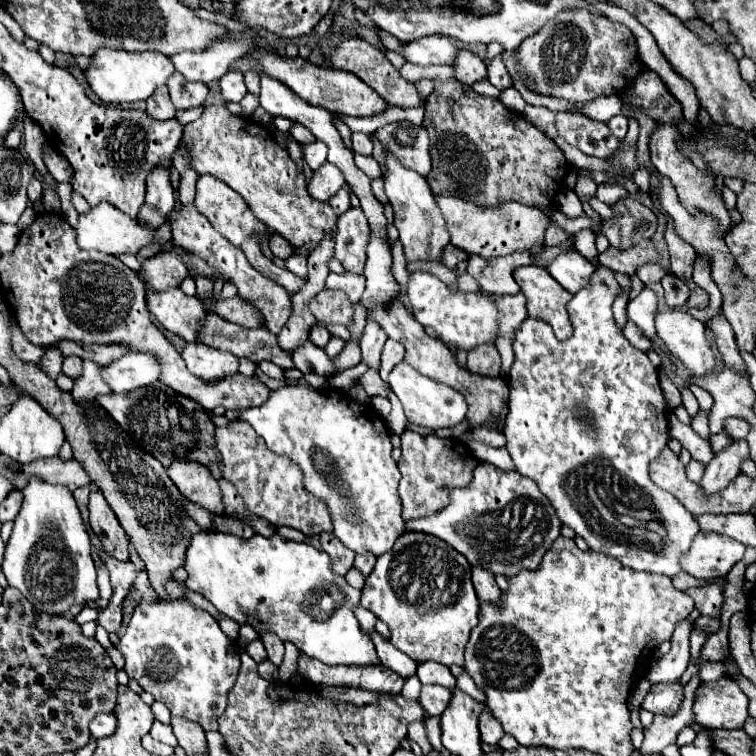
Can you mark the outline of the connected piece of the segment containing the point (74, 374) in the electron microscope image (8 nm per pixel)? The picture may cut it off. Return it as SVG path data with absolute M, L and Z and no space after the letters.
M66 357L64 359L64 367L62 367L64 375L68 375L70 379L78 379L80 371L82 371L82 359L80 357Z

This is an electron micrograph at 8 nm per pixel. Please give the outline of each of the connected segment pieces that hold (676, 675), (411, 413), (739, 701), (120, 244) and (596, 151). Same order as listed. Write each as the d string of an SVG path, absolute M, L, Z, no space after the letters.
M682 619L680 623L676 623L676 631L672 633L670 639L672 643L670 653L666 653L660 661L656 661L646 675L650 683L672 683L682 677L690 661L690 647L688 647L690 633L692 633L690 619Z
M398 363L388 375L388 383L390 383L392 391L396 393L396 397L400 399L410 423L416 423L416 425L436 431L442 427L456 427L460 421L464 421L464 415L468 411L468 403L464 401L464 397L444 383L436 383L428 377L422 377L410 365Z
M718 679L698 689L694 719L706 729L740 729L748 717L748 697L734 679Z
M98 203L96 207L90 209L90 213L80 215L76 235L78 235L80 249L88 249L88 251L96 249L96 251L102 251L108 255L122 255L122 253L136 255L142 247L156 241L156 229L154 227L150 227L148 223L140 225L138 219L124 215L120 209L116 209L110 203Z
M568 109L556 113L556 127L570 145L592 157L606 159L620 143L604 123L594 121L582 113L572 113Z

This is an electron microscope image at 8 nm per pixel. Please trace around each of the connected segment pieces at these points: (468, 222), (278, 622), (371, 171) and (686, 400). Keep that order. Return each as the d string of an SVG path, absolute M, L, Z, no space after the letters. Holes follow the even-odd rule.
M442 195L442 197L436 197L436 203L446 219L450 239L452 239L450 243L460 247L466 253L476 253L484 259L540 247L544 241L544 231L550 225L550 219L538 207L528 207L516 201L502 203L500 207L484 209L454 195Z
M202 531L194 535L188 545L184 569L188 571L186 587L190 591L204 595L226 617L234 619L238 625L250 625L258 635L274 633L284 643L286 641L294 643L296 649L306 657L318 659L326 665L378 665L380 663L374 643L370 641L368 635L360 631L360 623L352 611L360 603L360 591L350 587L344 577L334 575L330 569L330 557L308 543L286 541L278 533L274 533L272 537L254 535L250 539L242 539L230 533ZM328 585L336 585L340 595L344 597L342 605L334 607L332 613L330 611L326 613L326 609L322 609L320 605L322 597L326 595L324 589Z
M354 155L354 163L356 163L356 165L358 165L370 179L378 179L378 177L382 177L382 171L380 171L380 167L378 167L378 163L376 163L374 157Z
M688 388L681 389L680 393L683 406L686 408L689 415L693 417L697 413L697 406L699 406L697 399Z

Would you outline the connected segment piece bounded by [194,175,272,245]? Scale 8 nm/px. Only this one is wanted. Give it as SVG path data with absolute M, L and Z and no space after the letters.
M200 175L198 177L198 183L196 183L196 203L194 205L212 223L212 227L216 231L220 231L234 245L240 245L244 239L250 239L250 237L254 237L256 243L260 243L262 233L266 233L268 239L272 235L272 231L262 221L258 221L254 217L254 213L248 209L244 199L236 191L232 191L230 187L222 185L222 181L212 177L212 175Z

